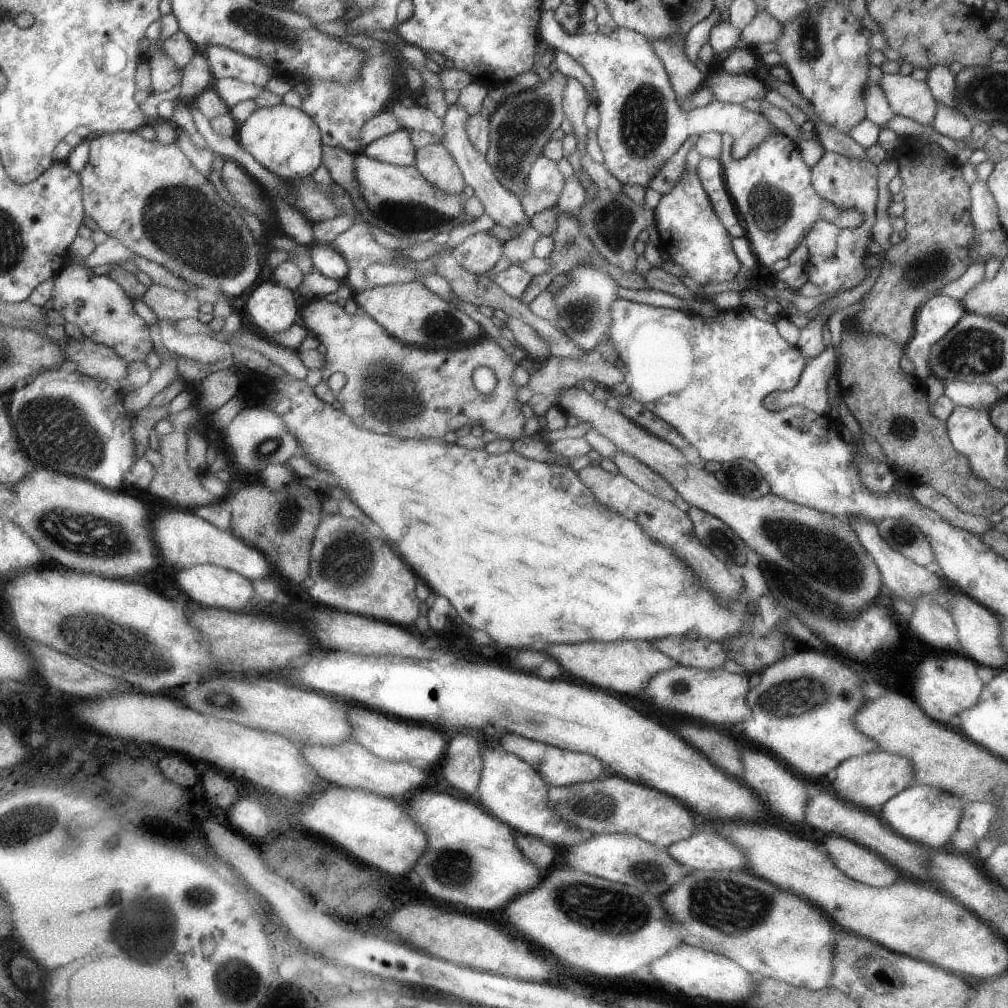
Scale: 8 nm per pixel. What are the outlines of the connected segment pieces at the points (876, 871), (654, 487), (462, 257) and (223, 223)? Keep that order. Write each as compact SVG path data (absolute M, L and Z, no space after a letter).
M836 835L819 841L825 846L835 867L856 882L871 887L885 887L900 877L889 862L857 842Z
M617 451L613 457L608 457L616 468L619 474L623 474L625 478L630 479L636 486L649 492L652 496L661 498L666 502L670 502L677 498L675 490L673 490L659 474L653 473L647 466L637 462L635 458L627 454Z
M479 232L463 240L452 252L453 258L466 270L474 274L485 275L493 265L501 260L503 252L501 245L505 240L499 240L487 232Z
M136 132L103 133L90 142L90 160L80 173L87 217L105 234L117 240L135 255L165 266L194 284L223 292L233 298L253 288L263 272L261 246L243 214L224 200L212 182L175 144L165 146L158 140L145 140Z

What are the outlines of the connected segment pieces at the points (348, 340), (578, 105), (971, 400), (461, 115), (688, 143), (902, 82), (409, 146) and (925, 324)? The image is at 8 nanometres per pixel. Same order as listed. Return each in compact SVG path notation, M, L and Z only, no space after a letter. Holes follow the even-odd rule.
M325 296L311 298L300 310L300 317L306 331L317 334L328 350L325 355L326 367L322 370L323 380L329 380L331 374L336 372L345 375L346 385L336 397L340 404L343 404L346 414L349 414L358 426L378 434L416 440L444 438L447 432L457 432L463 426L481 426L484 430L495 433L500 440L508 439L514 442L523 437L527 418L521 412L522 404L517 400L519 387L513 380L519 364L491 336L485 334L479 342L456 349L427 350L403 343L391 336L363 309L351 316L345 307L336 302L329 302ZM481 366L491 368L498 379L497 388L489 394L481 394L473 382L473 374Z
M567 76L567 88L563 92L563 102L567 119L572 123L574 134L578 139L577 154L586 154L585 146L590 133L583 122L583 116L585 116L585 108L589 106L589 101L587 101L585 88L577 78Z
M943 380L943 395L947 396L954 405L968 408L989 409L995 402L1004 398L1001 392L997 392L995 385L988 383L956 382L955 380Z
M459 104L450 106L444 119L445 128L447 128L444 143L451 150L451 154L455 156L455 160L457 160L466 179L466 184L474 189L475 195L484 203L486 214L489 214L495 222L499 222L500 226L517 232L516 237L519 238L532 226L529 222L529 216L525 214L521 200L501 184L493 173L493 168L488 164L486 156L480 154L479 150L476 150L471 143L467 134L467 118L469 118L469 112L463 106L459 106Z
M699 135L689 136L683 144L674 152L659 170L657 174L647 182L647 187L656 191L657 193L668 193L678 180L683 168L686 165L686 154L695 146Z
M883 74L878 86L893 115L909 118L920 125L933 123L937 104L924 81L919 82L910 75Z
M404 128L371 142L364 153L371 158L393 165L416 167L418 162L418 149L413 146L411 131Z
M933 296L921 306L914 319L913 337L903 348L906 358L915 368L914 375L919 379L931 375L927 365L931 346L943 338L965 313L961 302L949 296Z

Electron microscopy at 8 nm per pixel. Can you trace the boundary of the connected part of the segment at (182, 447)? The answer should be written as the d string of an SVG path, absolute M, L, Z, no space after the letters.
M173 431L170 434L160 436L159 440L159 452L163 456L163 466L154 468L155 474L146 493L153 496L153 498L159 498L167 505L180 506L183 510L190 511L197 510L199 506L218 503L220 499L213 492L209 492L201 482L203 473L195 472L189 466L189 460L187 460L189 454L187 434Z

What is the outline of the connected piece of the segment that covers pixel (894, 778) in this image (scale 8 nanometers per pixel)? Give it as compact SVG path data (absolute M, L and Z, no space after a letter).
M883 750L847 758L829 776L831 786L839 794L839 798L843 798L859 808L867 810L875 808L876 812L887 800L914 783L913 778L913 766L907 758L903 758L899 754L889 754Z

